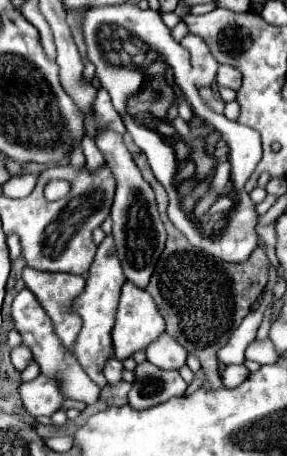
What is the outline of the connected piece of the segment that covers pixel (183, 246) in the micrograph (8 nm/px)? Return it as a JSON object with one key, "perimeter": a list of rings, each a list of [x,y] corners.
{"perimeter":[[[125,133],[125,145],[129,153],[133,155],[139,171],[143,173],[145,181],[153,187],[159,213],[163,219],[163,225],[167,229],[167,247],[161,255],[161,261],[155,267],[155,273],[145,287],[145,291],[155,299],[161,315],[167,323],[167,333],[185,347],[187,353],[195,355],[201,361],[201,371],[205,375],[203,389],[219,389],[223,387],[223,381],[217,373],[217,351],[229,341],[233,331],[239,327],[241,319],[251,311],[251,305],[261,295],[265,283],[267,283],[267,267],[269,259],[261,247],[257,247],[251,257],[243,263],[227,263],[221,259],[215,259],[213,255],[203,253],[197,247],[191,247],[191,243],[169,223],[167,217],[167,195],[161,183],[151,173],[151,167],[143,155],[143,151],[133,143],[131,135]]]}

